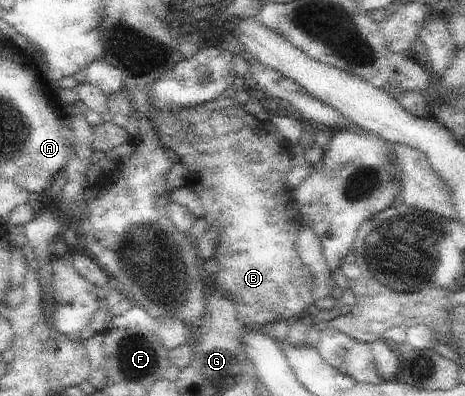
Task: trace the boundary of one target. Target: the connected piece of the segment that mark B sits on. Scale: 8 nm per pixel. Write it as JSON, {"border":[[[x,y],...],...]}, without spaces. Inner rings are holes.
{"border":[[[224,96],[219,97],[210,103],[197,105],[196,107],[182,108],[177,112],[161,112],[155,110],[152,113],[152,117],[149,117],[154,124],[154,127],[161,135],[161,142],[175,151],[178,154],[179,161],[186,167],[188,173],[188,185],[200,196],[202,205],[205,207],[205,217],[208,225],[216,224],[221,231],[222,243],[218,246],[214,258],[220,263],[220,271],[215,274],[216,287],[222,292],[228,291],[230,295],[236,295],[240,297],[240,301],[246,305],[248,311],[244,313],[237,313],[238,319],[243,322],[245,327],[252,329],[260,328],[261,325],[266,325],[270,321],[278,321],[278,317],[282,315],[284,319],[294,318],[298,319],[302,315],[306,314],[308,307],[313,305],[312,288],[313,288],[313,275],[310,268],[304,265],[301,260],[300,254],[296,251],[296,233],[303,225],[303,217],[298,213],[296,207],[294,207],[294,201],[292,201],[293,191],[288,187],[287,175],[291,168],[291,142],[284,137],[284,134],[276,128],[276,125],[272,124],[268,120],[258,120],[256,116],[250,114],[248,111],[244,111],[244,107],[235,98],[226,98]]]}

